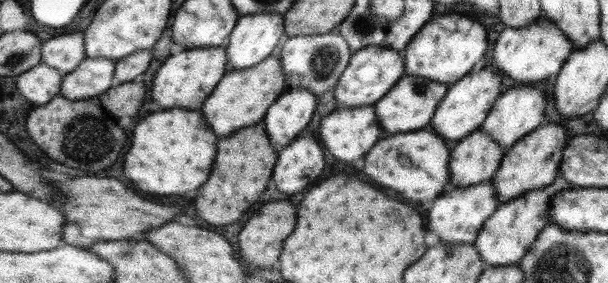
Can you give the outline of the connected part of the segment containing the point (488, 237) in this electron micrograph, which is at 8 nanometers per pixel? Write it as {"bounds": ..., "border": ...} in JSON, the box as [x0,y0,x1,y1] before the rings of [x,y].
{"bounds":[473,173,572,267],"border":[[[558,173],[555,181],[547,187],[527,191],[527,193],[499,205],[493,215],[489,216],[473,243],[484,261],[484,267],[517,264],[529,251],[540,231],[550,222],[550,199],[556,193],[572,188],[570,183]]]}

